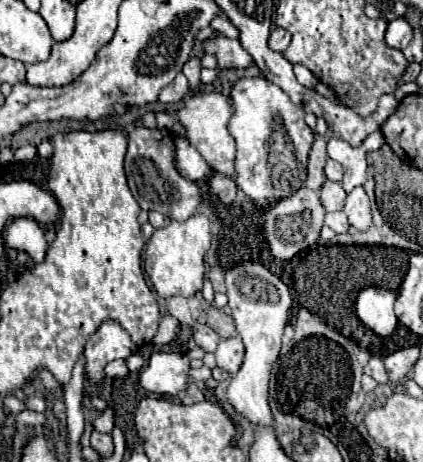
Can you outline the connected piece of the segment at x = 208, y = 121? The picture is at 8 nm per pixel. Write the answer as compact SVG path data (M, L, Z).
M192 57L182 73L186 75L188 83L190 83L190 91L188 95L184 95L182 99L182 109L178 111L178 121L184 125L186 129L186 137L188 141L192 143L192 147L196 147L200 151L200 155L204 157L204 161L216 171L216 173L222 173L226 177L232 177L234 175L234 151L236 151L236 145L234 145L234 139L232 135L228 133L228 121L232 117L232 105L228 103L228 99L222 95L222 93L202 93L198 87L200 87L200 59Z

